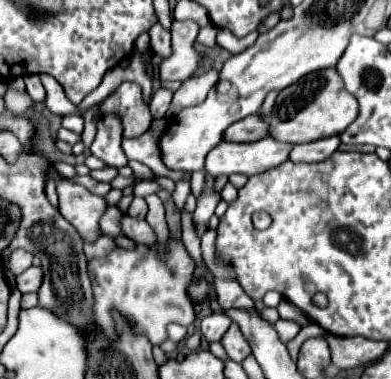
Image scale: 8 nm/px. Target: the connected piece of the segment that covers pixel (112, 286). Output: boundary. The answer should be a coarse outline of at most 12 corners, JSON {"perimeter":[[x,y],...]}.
{"perimeter":[[181,240],[89,260],[95,324],[113,312],[153,346],[191,326]]}

